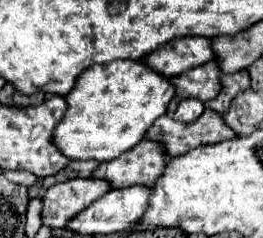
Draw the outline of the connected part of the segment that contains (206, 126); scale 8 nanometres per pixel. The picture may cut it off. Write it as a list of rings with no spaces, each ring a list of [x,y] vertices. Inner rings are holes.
[[[205,109],[192,123],[182,123],[170,115],[163,115],[146,131],[146,139],[162,143],[168,157],[178,157],[200,145],[220,143],[234,137],[236,133],[230,131],[224,117],[211,109]]]

